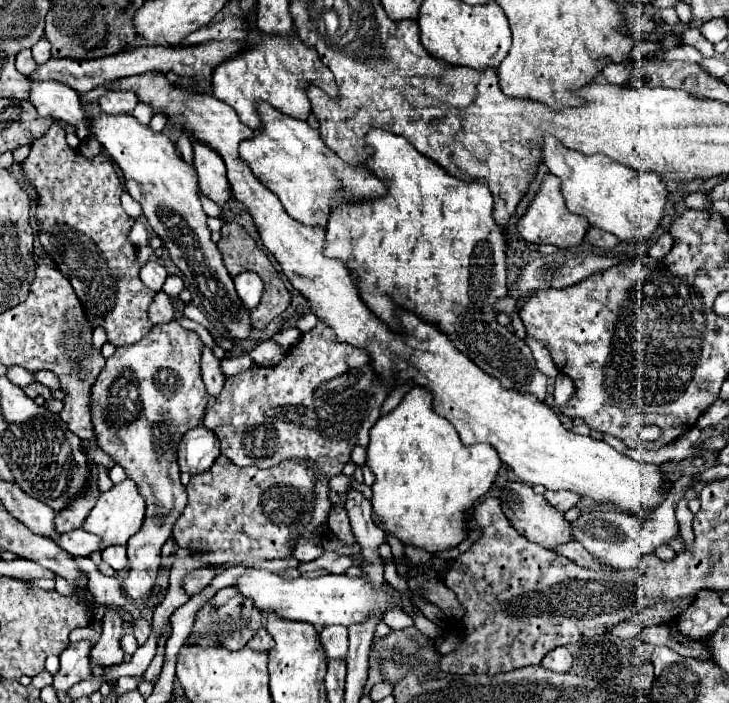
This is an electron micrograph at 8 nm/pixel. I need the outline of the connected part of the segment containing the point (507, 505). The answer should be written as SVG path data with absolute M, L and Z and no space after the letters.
M513 481L507 483L505 489L501 491L501 507L505 511L505 517L513 523L513 527L527 537L531 543L537 543L545 549L555 551L559 545L569 543L573 539L571 535L571 523L565 521L563 513L559 513L555 507L551 507L543 495L537 495L531 485L521 483L521 481Z

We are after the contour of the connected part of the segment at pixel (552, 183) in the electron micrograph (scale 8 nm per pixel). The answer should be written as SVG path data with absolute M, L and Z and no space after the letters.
M547 175L539 193L535 195L531 207L527 209L527 213L521 217L519 225L517 225L521 237L529 243L545 243L545 245L555 245L559 249L571 249L581 245L581 241L585 239L585 233L589 231L589 221L585 217L577 217L573 213L567 211L565 207L565 199L561 195L561 183L555 175Z

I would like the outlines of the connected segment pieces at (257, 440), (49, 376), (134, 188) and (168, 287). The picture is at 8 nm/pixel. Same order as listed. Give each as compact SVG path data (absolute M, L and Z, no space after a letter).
M317 323L313 331L303 333L303 337L287 351L285 359L273 367L259 367L251 365L247 371L227 377L225 387L213 407L207 409L203 417L203 425L213 431L221 441L221 453L229 457L235 465L245 467L253 465L259 469L271 469L281 461L293 459L301 463L315 463L319 467L325 467L325 479L315 479L315 507L311 513L311 521L307 527L307 533L301 535L295 543L293 557L301 563L315 561L321 557L321 535L319 529L327 523L329 511L331 511L331 499L327 483L339 475L351 459L351 451L355 445L361 445L361 441L369 443L369 431L375 425L375 421L381 417L381 405L389 393L389 383L383 383L379 375L375 375L367 351L355 349L343 343L335 341L333 329L329 329L325 323Z
M39 371L39 373L35 373L35 381L43 383L49 389L59 389L59 381L57 381L57 377L51 371Z
M103 113L103 117L93 121L93 133L113 157L113 161L121 167L125 189L135 201L141 203L149 227L167 247L171 261L179 267L189 287L195 291L209 319L223 325L223 331L229 339L249 339L253 333L251 315L233 287L233 279L225 269L217 245L211 241L207 215L197 195L199 187L195 167L185 163L177 155L175 145L163 133L155 135L149 127L143 127L133 115Z
M171 275L171 277L165 281L165 285L163 285L163 291L165 291L171 299L175 299L181 289L183 289L183 281L181 281L177 275Z

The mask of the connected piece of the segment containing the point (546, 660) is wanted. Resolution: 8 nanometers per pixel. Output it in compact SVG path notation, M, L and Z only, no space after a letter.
M557 647L557 649L549 651L549 653L543 657L543 661L541 661L541 665L543 665L545 669L557 671L557 673L567 673L567 671L571 669L571 663L573 663L571 653L569 653L565 647Z

